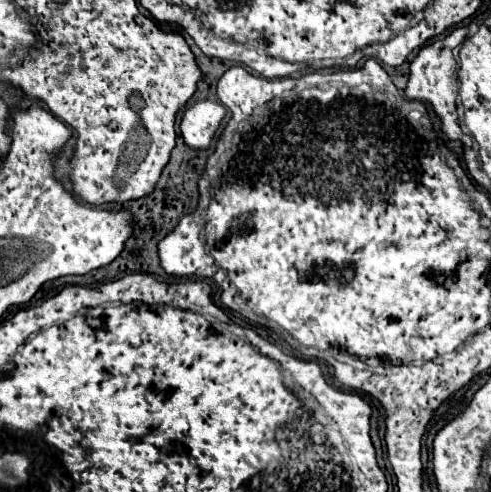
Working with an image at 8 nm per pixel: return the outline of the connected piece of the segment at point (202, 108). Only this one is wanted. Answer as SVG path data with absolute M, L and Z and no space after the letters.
M197 101L193 103L179 125L181 137L193 151L209 149L221 121L225 117L225 109L215 101Z

